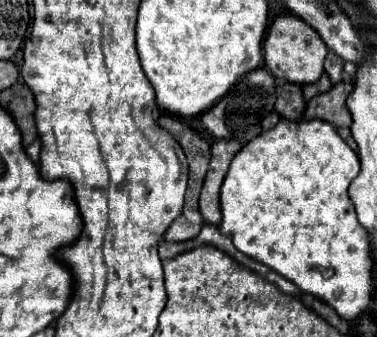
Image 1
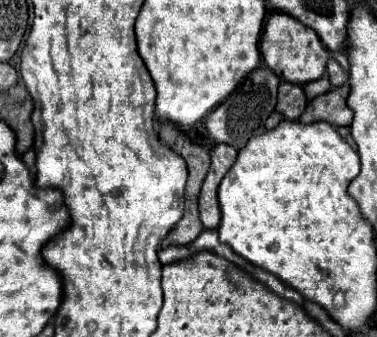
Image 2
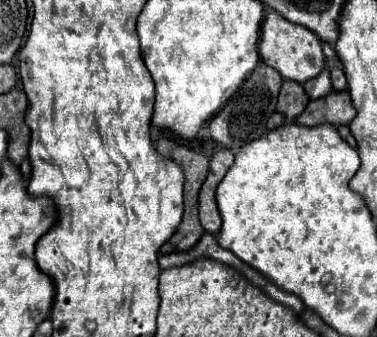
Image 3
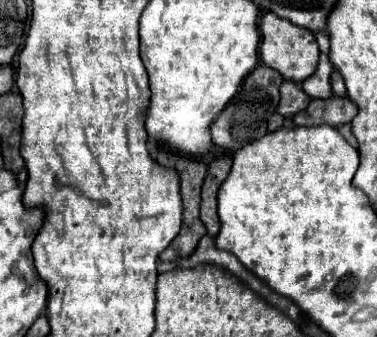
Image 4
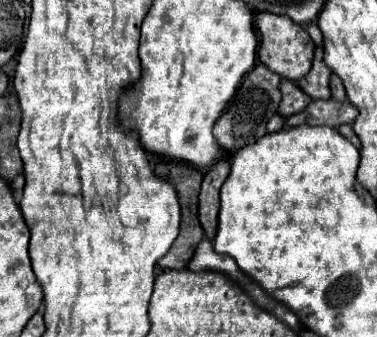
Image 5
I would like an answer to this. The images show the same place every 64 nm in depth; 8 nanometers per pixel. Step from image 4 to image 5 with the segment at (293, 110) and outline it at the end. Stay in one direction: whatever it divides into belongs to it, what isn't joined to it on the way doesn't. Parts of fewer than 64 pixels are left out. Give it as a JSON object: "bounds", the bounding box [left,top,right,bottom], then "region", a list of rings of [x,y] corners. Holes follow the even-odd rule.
{"bounds":[278,78,310,118],"region":[[[284,78],[282,84],[280,84],[280,92],[282,92],[282,102],[278,106],[278,114],[284,116],[284,118],[302,112],[310,104],[310,96],[304,94],[298,88],[298,84],[292,82],[292,80],[286,80]]]}

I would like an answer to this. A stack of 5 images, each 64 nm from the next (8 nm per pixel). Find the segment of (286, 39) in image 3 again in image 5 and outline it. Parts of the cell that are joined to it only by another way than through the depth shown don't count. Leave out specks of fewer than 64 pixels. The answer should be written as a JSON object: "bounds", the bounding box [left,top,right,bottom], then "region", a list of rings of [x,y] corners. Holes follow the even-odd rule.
{"bounds":[256,12,316,82],"region":[[[260,12],[256,16],[256,26],[258,26],[258,34],[260,34],[258,60],[262,64],[266,64],[272,72],[276,72],[284,78],[290,78],[294,82],[298,82],[300,78],[304,78],[310,72],[316,44],[312,42],[312,38],[308,36],[304,26],[298,26],[292,20],[288,20],[286,16],[276,16],[272,12]]]}

